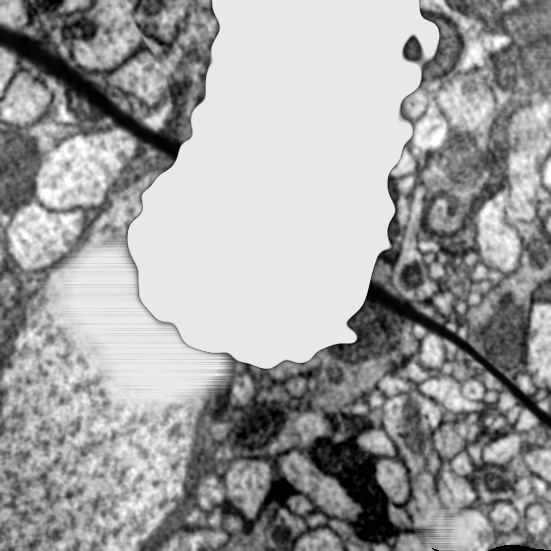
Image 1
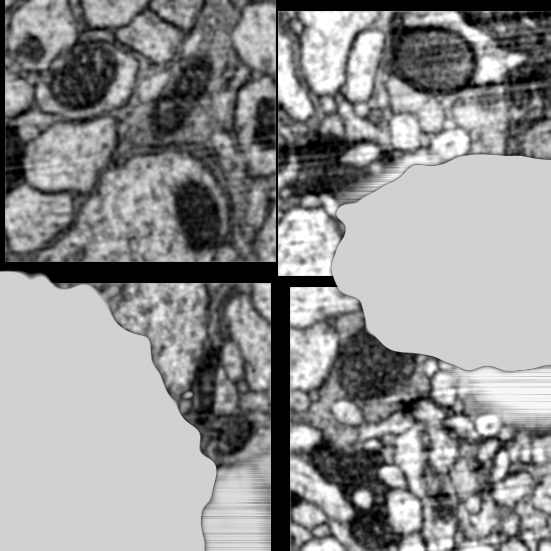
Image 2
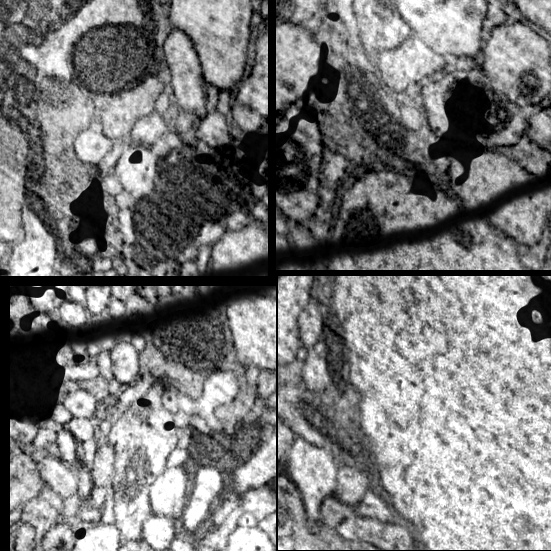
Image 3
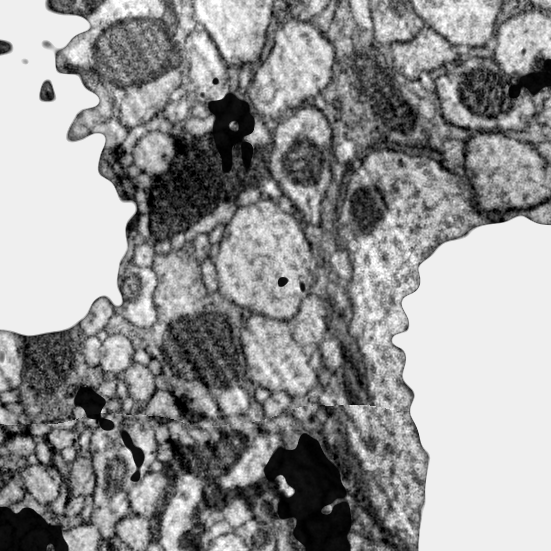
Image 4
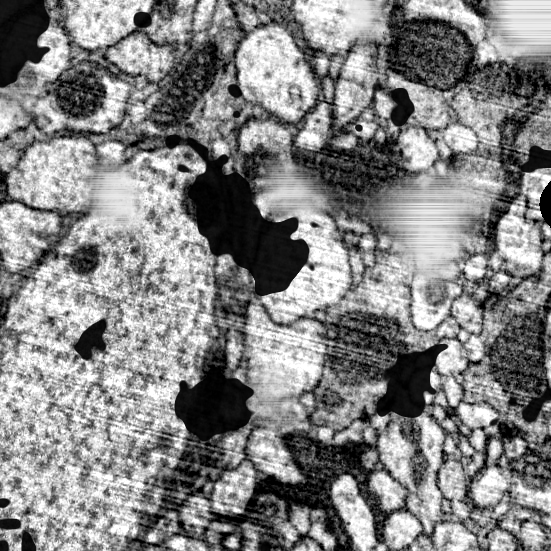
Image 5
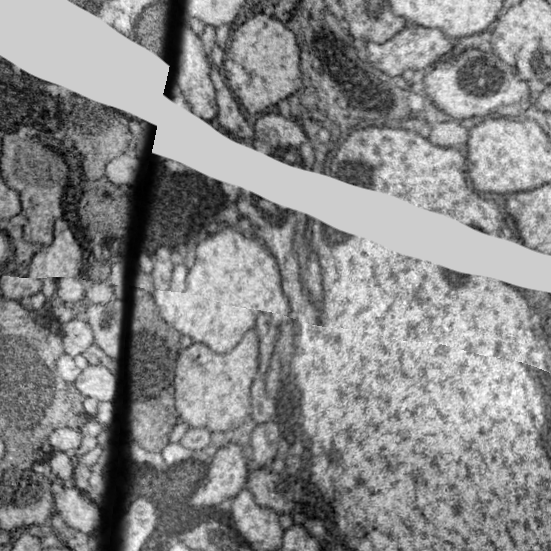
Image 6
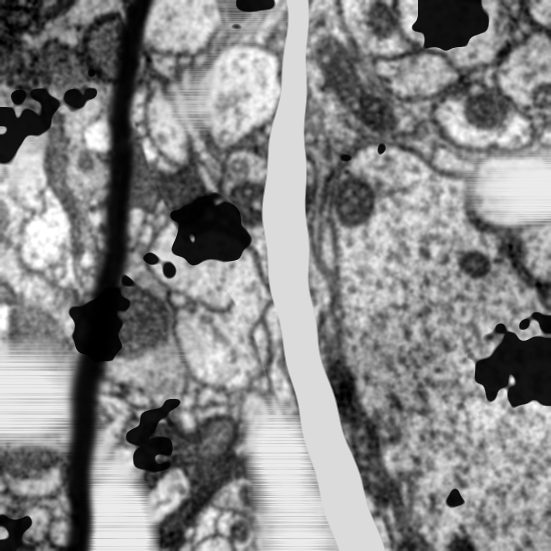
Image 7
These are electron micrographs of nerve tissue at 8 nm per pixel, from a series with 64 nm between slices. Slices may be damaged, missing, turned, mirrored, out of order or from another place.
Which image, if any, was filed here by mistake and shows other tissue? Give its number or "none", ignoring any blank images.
none

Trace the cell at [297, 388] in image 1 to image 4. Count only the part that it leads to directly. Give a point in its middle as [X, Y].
[275, 405]

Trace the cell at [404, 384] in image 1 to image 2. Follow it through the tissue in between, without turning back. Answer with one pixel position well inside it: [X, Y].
[401, 421]

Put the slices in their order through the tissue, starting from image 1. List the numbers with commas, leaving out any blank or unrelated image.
1, 2, 3, 4, 5, 6, 7

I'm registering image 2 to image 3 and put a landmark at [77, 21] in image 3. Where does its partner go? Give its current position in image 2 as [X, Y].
[469, 26]

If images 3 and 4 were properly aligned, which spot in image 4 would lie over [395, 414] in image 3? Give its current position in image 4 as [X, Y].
[381, 432]

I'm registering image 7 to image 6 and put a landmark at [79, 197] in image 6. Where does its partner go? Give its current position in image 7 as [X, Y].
[62, 162]

